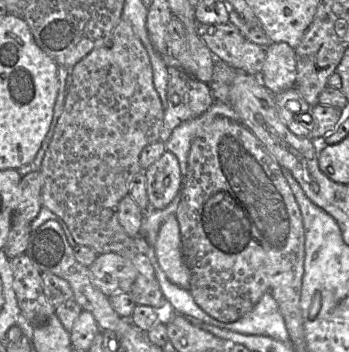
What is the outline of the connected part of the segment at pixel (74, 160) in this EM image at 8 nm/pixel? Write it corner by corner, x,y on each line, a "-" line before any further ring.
121,18
110,40
93,49
70,69
63,111
39,172
42,206
64,221
76,244
89,247
98,255
113,252
129,259
138,271
130,291
136,304
151,306
161,313
175,314
162,293
149,258
138,251
133,238
124,231
118,219
119,204
129,194
133,178
136,174
145,172
140,166
141,152
160,140
163,120
164,108
154,87
147,50
134,33
131,23

